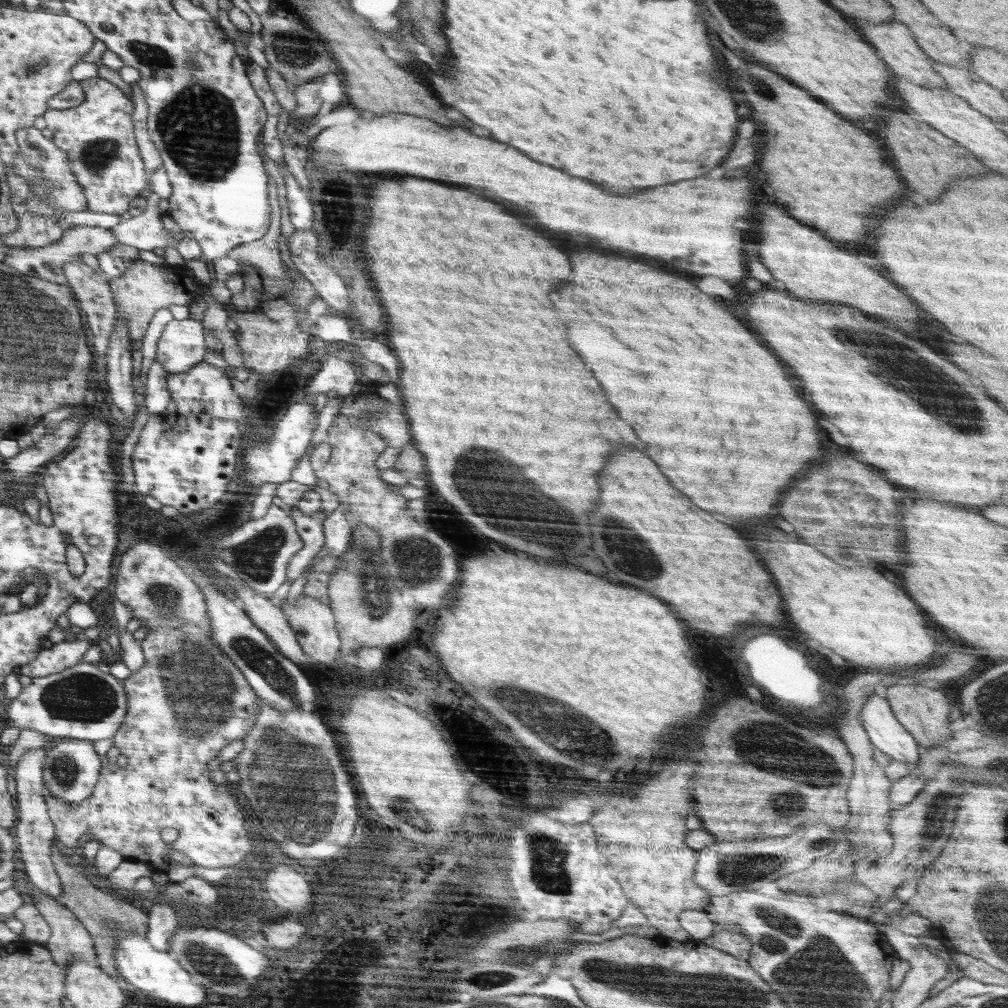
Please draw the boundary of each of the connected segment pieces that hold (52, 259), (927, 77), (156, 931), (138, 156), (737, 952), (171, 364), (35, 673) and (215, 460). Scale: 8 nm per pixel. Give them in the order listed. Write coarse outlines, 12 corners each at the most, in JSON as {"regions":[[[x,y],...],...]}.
{"regions":[[[74,226],[44,248],[7,247],[5,265],[67,284],[66,261],[116,246],[110,229]],[[862,24],[865,40],[896,74],[947,88],[905,24]],[[153,904],[145,938],[170,953],[170,938],[178,928],[172,905]],[[101,77],[44,116],[87,209],[124,217],[146,188],[134,104]],[[716,923],[701,943],[747,960],[753,945],[738,929]],[[172,320],[155,361],[182,374],[204,361],[202,320]],[[86,640],[54,643],[19,674],[55,675],[81,662]],[[149,415],[133,491],[192,518],[230,490],[236,419]]]}

